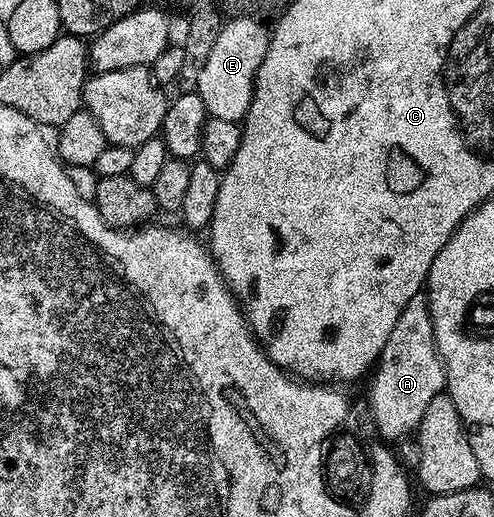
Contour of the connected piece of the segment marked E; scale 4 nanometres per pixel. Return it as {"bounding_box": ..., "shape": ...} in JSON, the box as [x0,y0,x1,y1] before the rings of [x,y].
{"bounding_box":[195,19,265,123],"shape":[[[229,19],[222,26],[215,45],[209,47],[207,62],[199,72],[195,88],[210,116],[232,123],[241,123],[244,120],[253,100],[253,82],[264,65],[260,61],[264,49],[265,34],[262,34],[261,27],[257,24],[246,19]]]}

